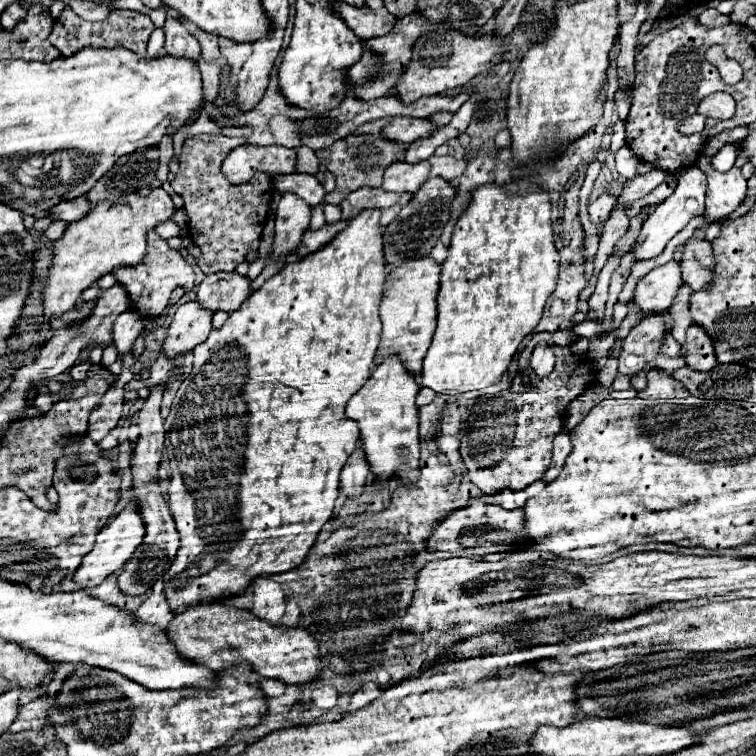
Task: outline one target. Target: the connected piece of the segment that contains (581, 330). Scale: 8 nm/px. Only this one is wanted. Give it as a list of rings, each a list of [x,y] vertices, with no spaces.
[[[586,318],[584,322],[574,324],[572,332],[574,332],[574,334],[580,334],[580,336],[584,336],[584,338],[588,338],[588,340],[594,340],[594,338],[598,336],[598,328],[600,328],[600,322],[598,322],[598,320]]]

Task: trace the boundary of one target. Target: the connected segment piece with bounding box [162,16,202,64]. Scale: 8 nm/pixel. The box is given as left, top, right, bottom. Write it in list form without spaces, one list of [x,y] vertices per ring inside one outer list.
[[[168,16],[166,18],[166,24],[162,26],[164,34],[166,34],[166,44],[164,44],[164,50],[170,54],[170,56],[176,56],[176,58],[188,58],[188,60],[194,60],[196,64],[200,62],[200,44],[198,40],[184,28],[184,24],[178,20],[178,18],[172,18]]]

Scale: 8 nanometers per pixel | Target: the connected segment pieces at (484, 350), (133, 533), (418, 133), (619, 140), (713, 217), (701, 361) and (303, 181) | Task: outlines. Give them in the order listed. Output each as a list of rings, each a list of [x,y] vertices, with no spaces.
[[[514,182],[508,186],[490,184],[478,188],[470,206],[454,226],[448,258],[442,264],[438,326],[424,358],[420,386],[438,394],[456,396],[500,382],[520,342],[542,318],[546,300],[556,288],[558,260],[560,256],[554,248],[550,224],[550,196],[542,188],[528,182]]]
[[[130,500],[130,502],[126,504],[126,508],[124,508],[120,514],[116,514],[116,516],[112,518],[112,522],[98,532],[96,544],[94,544],[94,548],[82,558],[82,564],[80,564],[80,568],[76,570],[74,580],[78,582],[80,588],[98,586],[106,576],[110,576],[112,572],[120,570],[120,568],[124,566],[124,562],[132,558],[134,550],[142,544],[142,540],[144,540],[144,520],[140,518],[140,512],[136,510],[136,500]]]
[[[394,118],[386,128],[384,128],[384,138],[394,140],[394,142],[404,142],[410,144],[418,138],[426,138],[436,130],[434,122],[428,118]]]
[[[618,119],[613,126],[613,136],[610,144],[610,152],[616,154],[616,152],[626,145],[626,134],[625,134],[625,120]]]
[[[702,154],[697,160],[696,165],[708,176],[704,214],[708,216],[708,222],[716,222],[742,204],[746,198],[746,178],[736,166],[728,172],[718,172],[712,168],[709,157]]]
[[[692,324],[686,332],[686,344],[682,346],[682,356],[686,358],[686,364],[692,370],[708,372],[718,364],[712,338],[708,338],[708,332],[696,324]]]
[[[286,174],[286,176],[272,176],[272,188],[278,192],[294,192],[310,208],[316,208],[324,198],[324,188],[312,174]]]

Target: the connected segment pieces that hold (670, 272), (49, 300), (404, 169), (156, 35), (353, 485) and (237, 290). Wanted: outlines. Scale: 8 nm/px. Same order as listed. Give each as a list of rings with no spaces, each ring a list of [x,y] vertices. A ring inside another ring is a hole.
[[[670,260],[650,270],[634,290],[634,302],[644,314],[656,314],[670,308],[676,292],[684,284],[680,274],[680,260]]]
[[[152,188],[150,194],[138,196],[128,204],[100,202],[86,218],[70,222],[64,236],[54,242],[54,260],[50,264],[50,276],[44,290],[44,316],[60,316],[70,310],[84,288],[112,272],[116,266],[134,266],[144,258],[148,230],[154,230],[160,222],[170,220],[176,212],[170,194],[162,188]]]
[[[420,160],[416,164],[410,164],[410,162],[392,162],[386,168],[386,172],[384,172],[382,188],[388,190],[388,192],[412,192],[414,194],[422,186],[422,182],[428,178],[428,174],[430,174],[430,162],[428,160]]]
[[[156,28],[148,40],[148,58],[158,58],[158,56],[160,56],[160,28]]]
[[[358,440],[356,450],[348,458],[340,474],[340,488],[346,492],[348,498],[356,498],[362,492],[362,486],[368,482],[368,476],[370,476],[368,462],[364,462],[364,454],[360,454],[360,440]]]
[[[216,272],[206,274],[198,286],[198,302],[200,306],[216,312],[216,310],[238,310],[240,304],[250,296],[252,280],[238,272]]]

